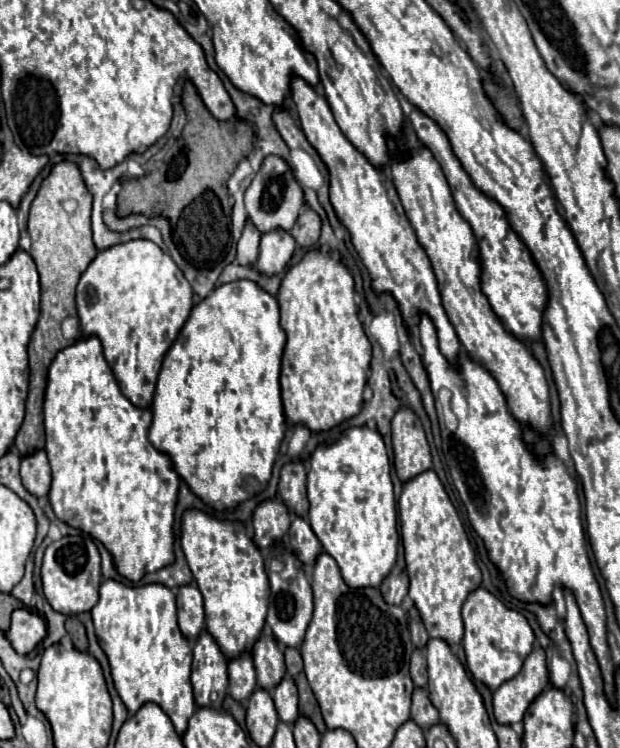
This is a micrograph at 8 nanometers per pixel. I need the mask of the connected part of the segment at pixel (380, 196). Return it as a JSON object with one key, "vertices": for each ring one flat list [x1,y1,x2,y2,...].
{"vertices":[[293,77,291,89,293,89,293,101,297,105,303,133,327,167,331,205,339,221,347,227,351,235,351,243,357,255,361,257,361,263,369,271,371,289,377,295,381,293,393,295,393,299,397,301,399,313,403,317,403,325,407,329,411,329,413,325,419,325,419,319,427,315,437,329,441,353,447,357,451,365,455,365,457,355,461,351,461,343,445,315,431,263,423,247,417,243,417,237,413,235,413,227,405,217,405,211,393,187,393,181,389,179,389,173,383,169,381,171,375,169,347,141,339,125,335,123,327,101,313,87,309,87,303,79]]}

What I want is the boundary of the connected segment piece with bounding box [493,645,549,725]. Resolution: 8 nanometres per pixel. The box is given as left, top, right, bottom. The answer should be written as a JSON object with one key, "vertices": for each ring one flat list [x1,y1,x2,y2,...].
{"vertices":[[535,645,517,677,493,693,493,715,499,725,513,725,523,719,527,707,549,685,545,651]]}

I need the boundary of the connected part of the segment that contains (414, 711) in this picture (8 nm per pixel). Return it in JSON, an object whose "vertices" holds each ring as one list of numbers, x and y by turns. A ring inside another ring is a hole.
{"vertices":[[421,689,421,691,413,691,413,705,411,705,411,719,423,729,427,731,429,727,437,725,439,723,439,715,437,715,437,709,431,705,429,701,429,695,427,695,427,689]]}

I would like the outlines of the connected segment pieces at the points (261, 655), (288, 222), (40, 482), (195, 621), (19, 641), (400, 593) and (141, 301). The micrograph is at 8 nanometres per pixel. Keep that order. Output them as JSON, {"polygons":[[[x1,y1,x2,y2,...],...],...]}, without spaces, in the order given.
{"polygons":[[[261,635,253,647,253,665,257,671,257,687,273,691,285,677,283,651,271,635]],[[265,159,257,175,253,177,251,185,245,191,245,209,247,209,247,221,257,227,259,233,269,231,289,231,293,223,297,221,299,209,303,207,303,191,299,183,293,177,293,171,283,159]],[[35,451,21,459,21,479,25,489,37,499,47,497,51,487,51,467,45,451]],[[183,585,177,591,177,619,181,633,195,641,205,629,205,613,203,613,203,597,195,585]],[[27,609,13,611,7,639,19,655,27,655,29,651,33,651,43,641,45,635,47,635,45,621,37,613,31,613]],[[393,569,381,583,381,595,389,605,401,605,403,597,407,595,407,589,409,589,409,577,399,569]],[[137,239,97,253,95,261,81,275,77,285,77,311,81,319,81,335,97,337,103,345,105,359,121,387,121,393,139,409,149,409,153,401,155,381,165,353,175,343,183,323,193,307,193,291,177,265,155,243]]]}

